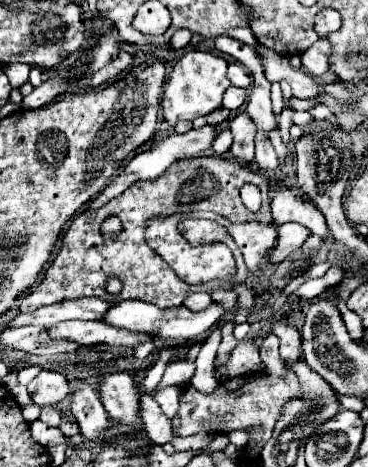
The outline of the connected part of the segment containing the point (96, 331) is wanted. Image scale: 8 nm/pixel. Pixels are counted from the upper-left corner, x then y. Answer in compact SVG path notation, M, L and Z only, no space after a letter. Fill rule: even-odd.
M70 320L70 322L60 322L56 326L50 326L50 330L52 330L52 336L56 338L68 338L74 342L82 342L86 346L96 346L96 344L136 346L150 340L148 334L118 330L116 326L106 326L102 320L98 322Z

